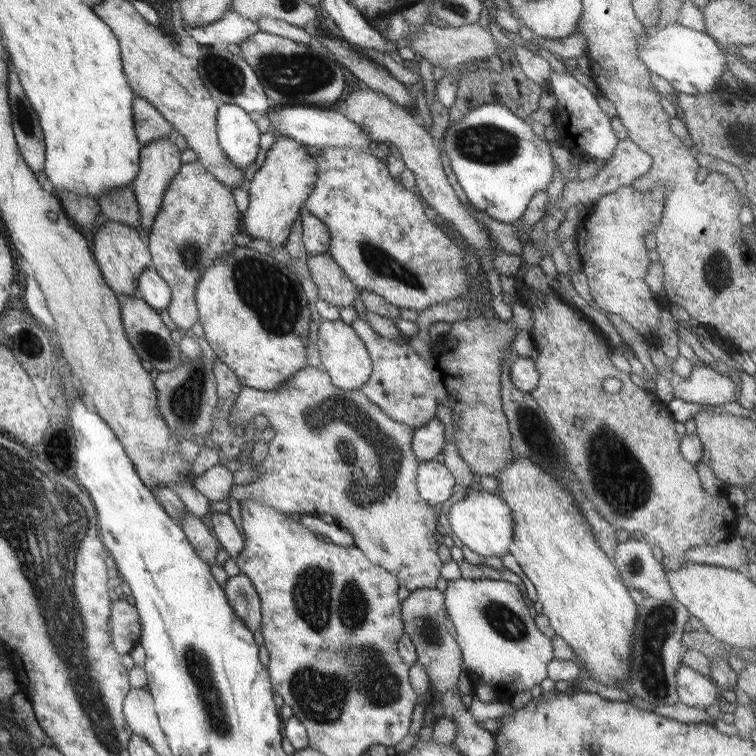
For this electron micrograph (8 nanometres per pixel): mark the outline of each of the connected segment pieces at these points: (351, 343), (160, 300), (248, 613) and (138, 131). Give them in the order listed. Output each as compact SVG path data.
M321 319L316 330L316 346L322 370L330 379L330 384L340 390L357 390L368 380L372 372L372 362L367 350L349 325L338 319Z
M149 268L145 269L141 275L139 275L137 289L135 289L135 297L138 299L143 298L145 304L159 312L168 308L169 301L171 301L171 290L163 278L157 274L156 270L154 268Z
M245 574L228 577L222 588L233 615L253 632L260 630L260 604L254 587Z
M137 96L132 100L134 134L140 146L159 138L173 137L175 132L147 100Z

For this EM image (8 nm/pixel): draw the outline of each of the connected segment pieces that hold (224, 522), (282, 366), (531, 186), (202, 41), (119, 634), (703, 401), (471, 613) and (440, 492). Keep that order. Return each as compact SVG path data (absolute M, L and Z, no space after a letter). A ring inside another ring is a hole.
M211 512L206 517L211 533L217 539L219 548L225 550L229 557L235 558L241 548L243 539L227 513Z
M239 245L233 247L229 253L217 257L217 259L213 261L213 265L205 267L205 270L201 273L201 277L199 277L199 281L197 281L195 289L195 305L198 312L199 324L203 327L205 333L204 340L213 350L215 357L235 374L235 377L242 387L248 387L261 392L274 390L285 380L292 378L295 372L302 370L307 365L305 362L305 348L308 336L308 320L310 320L310 312L308 310L309 298L306 290L302 288L302 281L296 278L285 265L266 254L261 254L249 248L249 246L242 247Z
M482 104L466 112L458 122L449 123L441 150L474 208L503 224L521 218L533 194L547 190L552 180L549 144L533 133L528 120L517 118L497 104Z
M227 10L215 22L209 22L205 26L201 24L195 28L189 28L185 24L183 30L201 47L205 45L225 46L239 44L241 40L255 34L258 26L239 13Z
M123 597L112 602L109 636L111 646L119 655L129 654L129 651L139 643L139 614L137 614L135 606L127 603Z
M693 367L688 379L673 373L669 384L672 394L668 398L681 398L685 402L717 407L737 398L728 374L713 372L713 367Z
M461 578L446 584L444 607L455 629L461 660L474 682L491 688L496 697L515 697L537 686L547 676L551 639L535 626L517 586L502 580Z
M440 459L419 462L417 467L417 492L419 496L435 507L453 494L453 476Z

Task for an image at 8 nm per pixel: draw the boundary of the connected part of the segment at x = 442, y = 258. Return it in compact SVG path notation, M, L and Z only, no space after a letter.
M345 147L322 148L319 154L313 156L315 162L317 162L317 180L311 193L305 201L303 201L303 211L313 214L315 218L319 218L327 230L329 230L329 250L327 254L335 261L335 264L345 272L346 276L353 283L353 286L358 291L371 290L377 296L386 300L389 304L397 309L403 308L405 310L423 311L426 307L434 306L447 302L448 300L458 298L461 293L465 293L469 289L469 281L471 278L467 276L465 272L465 264L463 264L463 250L459 249L446 235L443 230L437 227L437 224L431 221L425 214L423 214L423 208L421 207L421 201L415 191L410 191L395 182L395 178L389 175L386 164L377 159L367 149L359 149L359 151L353 151L353 149L347 149Z

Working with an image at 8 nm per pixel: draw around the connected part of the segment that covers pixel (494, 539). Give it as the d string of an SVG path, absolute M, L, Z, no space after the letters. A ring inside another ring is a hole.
M471 490L462 500L449 506L447 522L451 533L457 536L462 546L467 546L471 552L479 556L499 562L499 559L509 552L507 547L513 539L513 514L499 494Z

